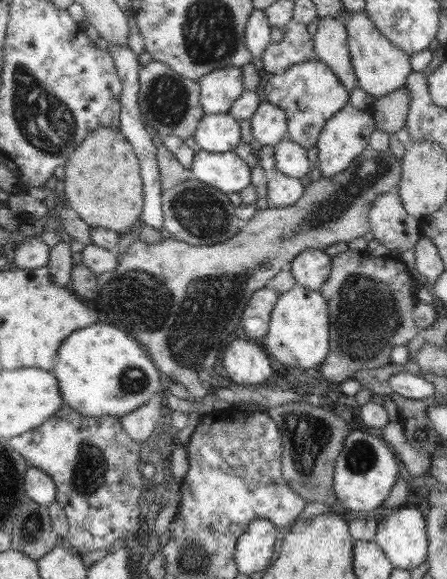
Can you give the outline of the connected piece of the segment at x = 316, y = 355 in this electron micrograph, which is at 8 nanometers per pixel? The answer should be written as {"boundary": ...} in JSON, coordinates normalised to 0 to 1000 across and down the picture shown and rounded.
{"boundary":[[[660,491],[651,501],[624,508],[586,598],[635,632],[671,632],[685,639],[718,629],[738,608],[738,546],[734,523],[714,501]]]}

